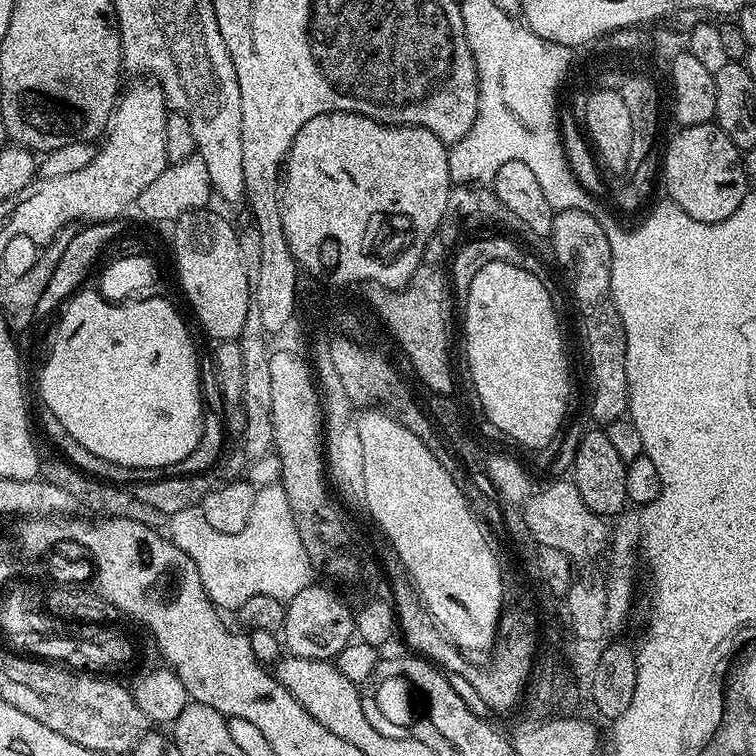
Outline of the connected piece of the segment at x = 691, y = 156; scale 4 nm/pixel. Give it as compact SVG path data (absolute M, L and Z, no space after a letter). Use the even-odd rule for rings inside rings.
M714 122L680 128L677 133L664 152L664 188L668 191L667 199L698 222L713 224L730 218L730 214L742 206L742 198L750 191L740 161L741 149L736 148L734 142L730 142L730 138Z

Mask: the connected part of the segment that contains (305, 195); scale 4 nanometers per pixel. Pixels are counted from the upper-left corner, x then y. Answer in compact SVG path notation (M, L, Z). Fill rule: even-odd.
M327 112L318 114L318 118L310 118L302 130L294 138L294 142L288 151L286 167L282 172L282 203L280 213L282 214L282 230L286 234L286 242L294 254L297 265L307 264L314 272L328 275L331 280L345 281L364 279L365 276L380 278L388 282L386 274L392 274L392 266L388 268L384 262L390 262L388 256L392 256L394 240L400 240L400 281L405 280L408 272L416 269L416 258L422 255L420 248L430 242L432 236L437 235L442 222L442 214L446 214L446 198L454 187L448 169L448 148L443 140L439 140L430 130L419 128L413 124L380 124L377 120L371 120L357 112ZM382 242L382 250L378 250L378 244Z

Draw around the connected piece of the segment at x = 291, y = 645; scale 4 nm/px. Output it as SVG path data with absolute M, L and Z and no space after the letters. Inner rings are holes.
M313 582L306 590L298 590L292 600L287 601L284 610L282 644L291 655L298 658L332 660L351 644L356 630L353 609L348 609L334 593L323 588L320 582Z

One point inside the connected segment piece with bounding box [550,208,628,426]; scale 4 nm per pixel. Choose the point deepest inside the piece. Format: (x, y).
(580, 243)

